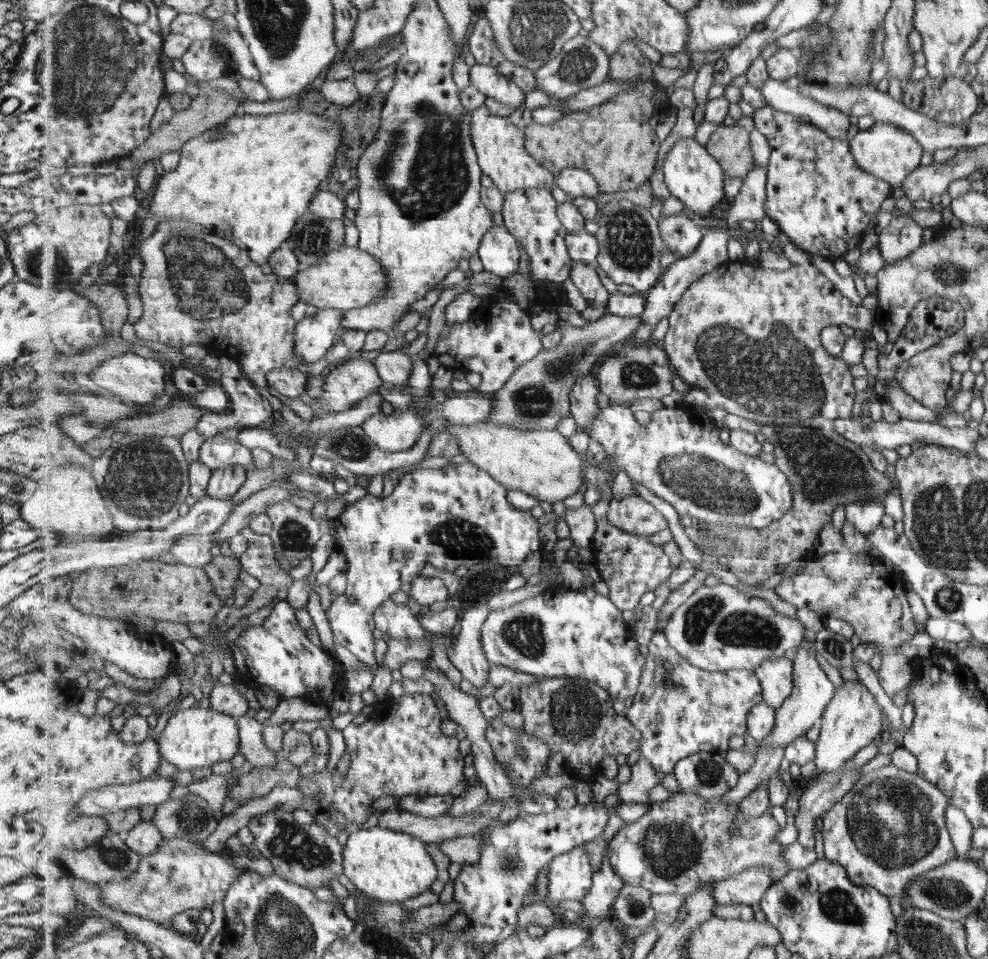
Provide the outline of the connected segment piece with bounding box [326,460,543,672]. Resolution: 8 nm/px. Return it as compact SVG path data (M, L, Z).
M469 460L464 463L451 463L440 469L421 468L421 470L414 470L409 474L405 474L399 484L394 487L394 490L389 496L372 496L366 494L363 498L359 499L355 505L350 505L347 510L340 516L339 519L333 521L335 536L336 536L336 548L340 552L345 553L348 561L348 586L345 590L345 596L338 596L335 598L332 607L327 610L327 619L330 623L330 629L334 635L334 644L340 644L347 648L352 654L354 654L361 662L367 664L370 669L376 672L379 668L379 662L375 658L375 638L373 638L373 630L376 629L375 612L390 600L391 596L401 588L401 584L405 582L412 583L420 577L420 573L429 565L438 570L443 570L445 573L454 573L457 568L461 566L469 567L473 564L479 564L483 560L489 560L492 563L497 562L499 565L505 568L521 568L522 565L528 560L528 557L533 555L533 552L539 552L543 548L543 540L541 540L541 526L537 522L537 518L531 514L530 509L519 510L509 498L507 498L507 492L509 489L506 485L501 484L497 479L492 477L487 471L480 469Z

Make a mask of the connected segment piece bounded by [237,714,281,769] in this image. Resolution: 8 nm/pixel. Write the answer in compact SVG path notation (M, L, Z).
M251 714L238 718L239 735L241 735L240 751L247 761L257 767L277 766L277 760L281 754L267 747L263 737L264 724L255 720Z

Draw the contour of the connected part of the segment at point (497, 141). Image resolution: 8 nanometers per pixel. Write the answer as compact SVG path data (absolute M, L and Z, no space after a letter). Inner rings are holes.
M486 104L477 111L471 112L472 138L478 153L478 162L482 171L490 176L498 189L506 195L519 188L549 188L553 190L555 177L547 168L535 161L526 148L525 128L518 124L511 124L507 117L499 117L490 112Z

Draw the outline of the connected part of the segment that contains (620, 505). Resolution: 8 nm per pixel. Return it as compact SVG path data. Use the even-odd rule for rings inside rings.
M637 494L618 500L612 498L606 512L614 525L636 535L648 536L670 529L670 521L666 516Z

